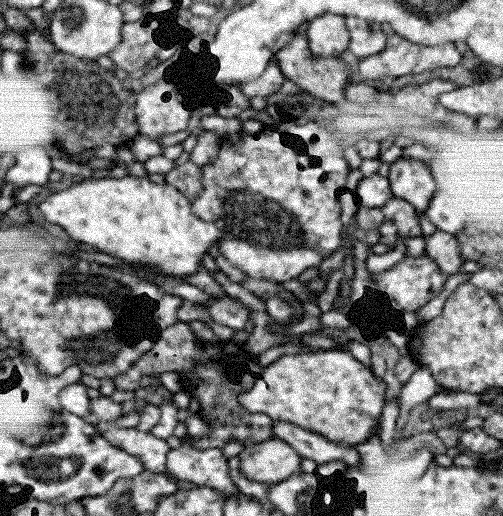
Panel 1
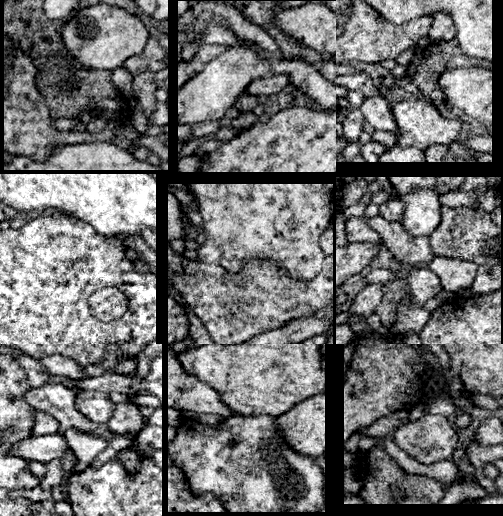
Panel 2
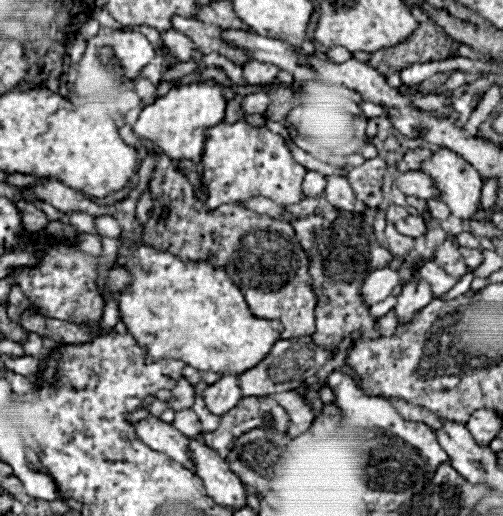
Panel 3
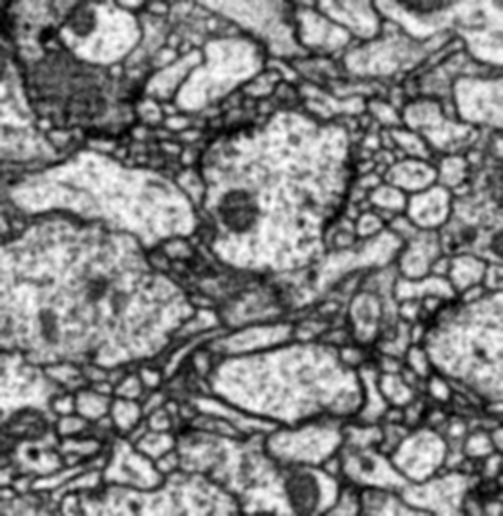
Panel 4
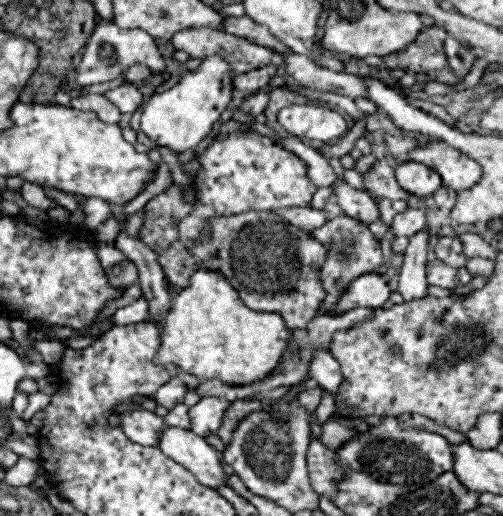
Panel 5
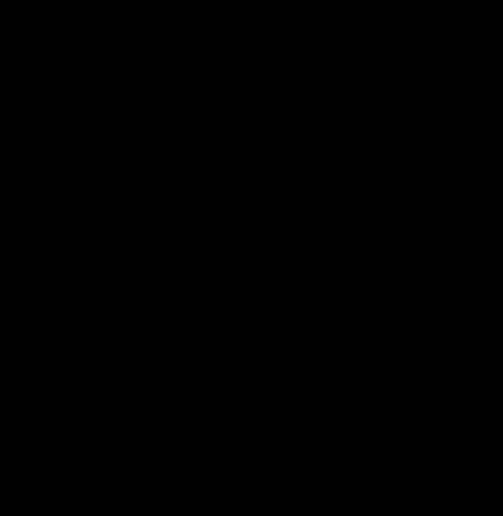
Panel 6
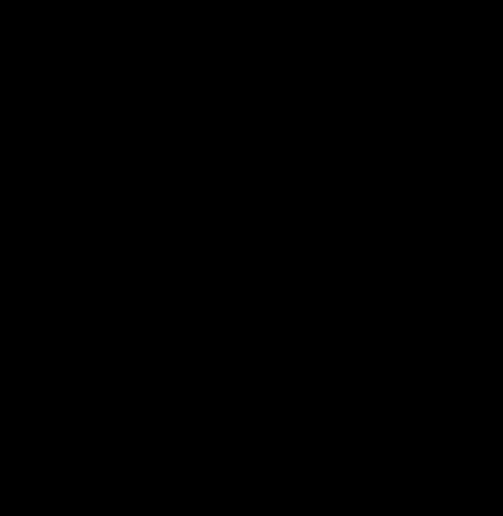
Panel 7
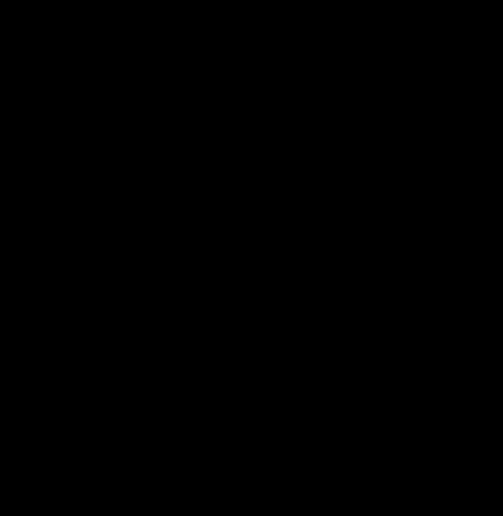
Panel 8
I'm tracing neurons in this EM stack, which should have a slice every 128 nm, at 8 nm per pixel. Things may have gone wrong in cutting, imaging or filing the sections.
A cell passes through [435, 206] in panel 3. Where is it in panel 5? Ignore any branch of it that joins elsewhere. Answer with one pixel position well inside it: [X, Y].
[445, 198]

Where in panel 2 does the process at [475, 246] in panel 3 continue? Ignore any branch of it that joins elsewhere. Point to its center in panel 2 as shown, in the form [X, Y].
[490, 279]

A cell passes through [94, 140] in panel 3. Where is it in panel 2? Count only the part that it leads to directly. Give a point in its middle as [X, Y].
[119, 201]

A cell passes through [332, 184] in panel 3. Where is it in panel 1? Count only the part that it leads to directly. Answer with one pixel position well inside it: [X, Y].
[445, 248]

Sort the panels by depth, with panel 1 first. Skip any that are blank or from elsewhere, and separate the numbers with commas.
1, 4, 2, 5, 3

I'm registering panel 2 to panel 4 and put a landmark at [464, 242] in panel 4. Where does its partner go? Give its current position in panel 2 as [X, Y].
[461, 246]

